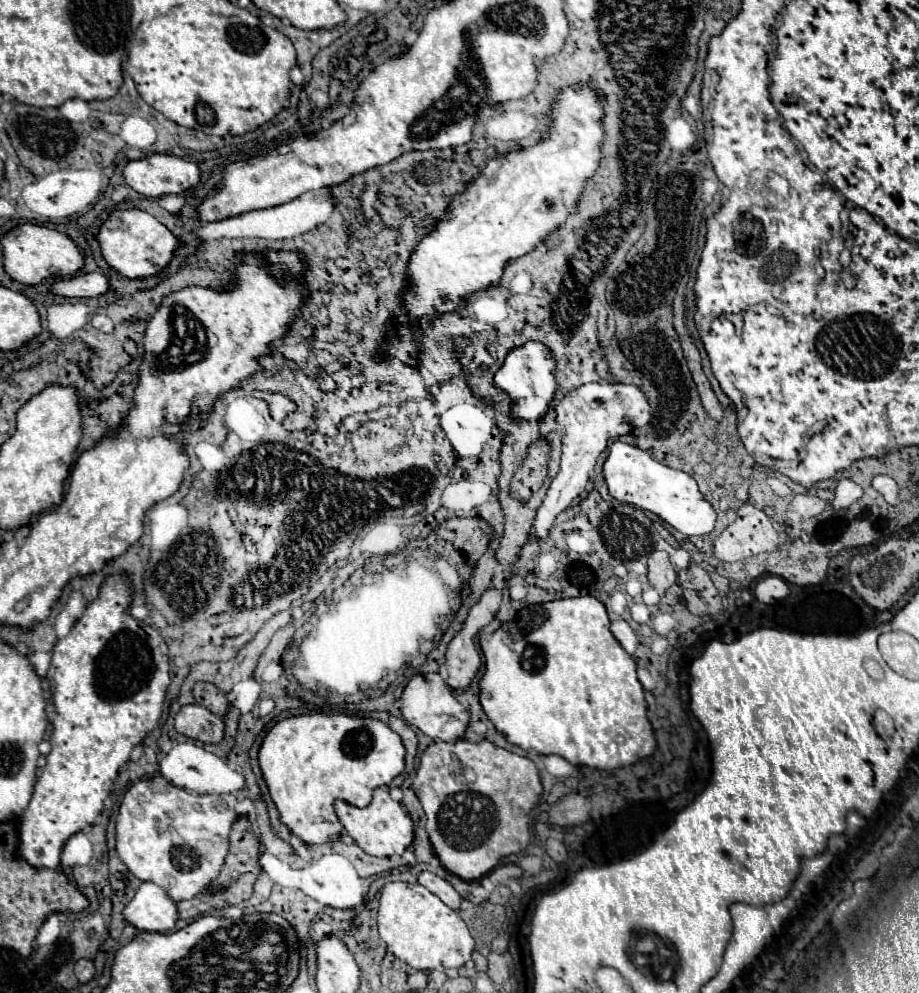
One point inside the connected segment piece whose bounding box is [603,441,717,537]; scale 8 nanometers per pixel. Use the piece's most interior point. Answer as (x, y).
(632, 476)

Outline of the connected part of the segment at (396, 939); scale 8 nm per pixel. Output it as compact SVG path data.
M387 883L381 889L377 927L387 949L419 971L461 967L471 959L475 945L465 921L419 883Z

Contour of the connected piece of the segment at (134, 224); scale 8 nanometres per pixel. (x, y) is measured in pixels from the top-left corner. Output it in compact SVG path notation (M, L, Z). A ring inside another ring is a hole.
M115 209L99 227L97 241L107 265L129 279L157 275L167 267L173 251L177 249L177 239L171 235L171 231L161 225L153 215L141 209Z

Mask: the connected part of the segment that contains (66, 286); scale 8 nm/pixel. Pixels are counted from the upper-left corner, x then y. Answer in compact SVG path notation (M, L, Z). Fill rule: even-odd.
M87 273L87 275L75 275L69 279L57 279L49 287L55 295L61 297L97 297L103 295L109 289L107 277L103 273Z

